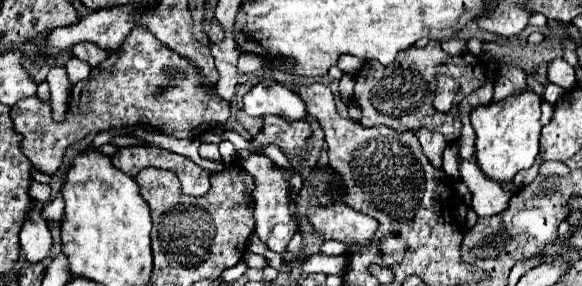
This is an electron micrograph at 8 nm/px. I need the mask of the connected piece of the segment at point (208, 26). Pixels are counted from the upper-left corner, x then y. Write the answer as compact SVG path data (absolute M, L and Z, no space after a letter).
M204 20L204 30L208 32L208 36L210 36L212 42L220 42L224 38L224 30L222 30L222 26L216 20L212 20L212 22Z

